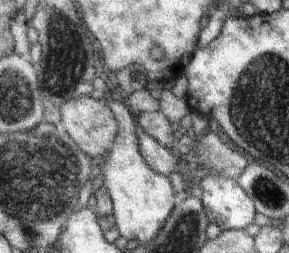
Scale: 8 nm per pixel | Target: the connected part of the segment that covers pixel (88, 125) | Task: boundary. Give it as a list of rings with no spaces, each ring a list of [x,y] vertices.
[[[91,96],[70,97],[61,107],[60,127],[77,142],[83,152],[100,160],[112,145],[117,121],[110,108]]]

